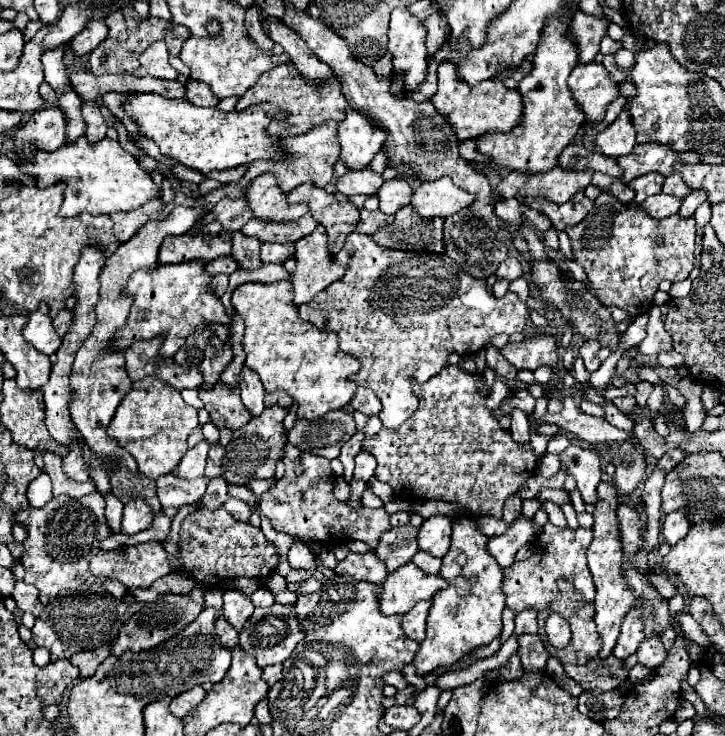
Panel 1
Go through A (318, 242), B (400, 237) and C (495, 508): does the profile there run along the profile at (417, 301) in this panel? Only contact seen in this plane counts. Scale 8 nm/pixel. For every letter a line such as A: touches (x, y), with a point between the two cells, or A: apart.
A: touches (331, 283)
B: touches (401, 249)
C: touches (415, 396)

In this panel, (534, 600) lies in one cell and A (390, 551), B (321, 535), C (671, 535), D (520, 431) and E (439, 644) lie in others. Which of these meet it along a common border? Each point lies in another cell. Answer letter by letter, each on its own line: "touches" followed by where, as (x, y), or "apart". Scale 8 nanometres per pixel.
A: apart
B: apart
C: apart
D: apart
E: touches (503, 586)

